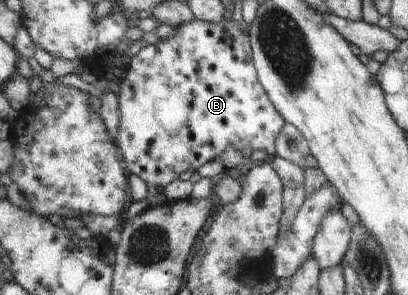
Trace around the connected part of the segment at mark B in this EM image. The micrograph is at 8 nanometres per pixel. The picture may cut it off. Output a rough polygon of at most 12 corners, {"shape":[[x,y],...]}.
{"shape":[[195,18],[119,84],[126,173],[164,187],[286,122],[249,34]]}

